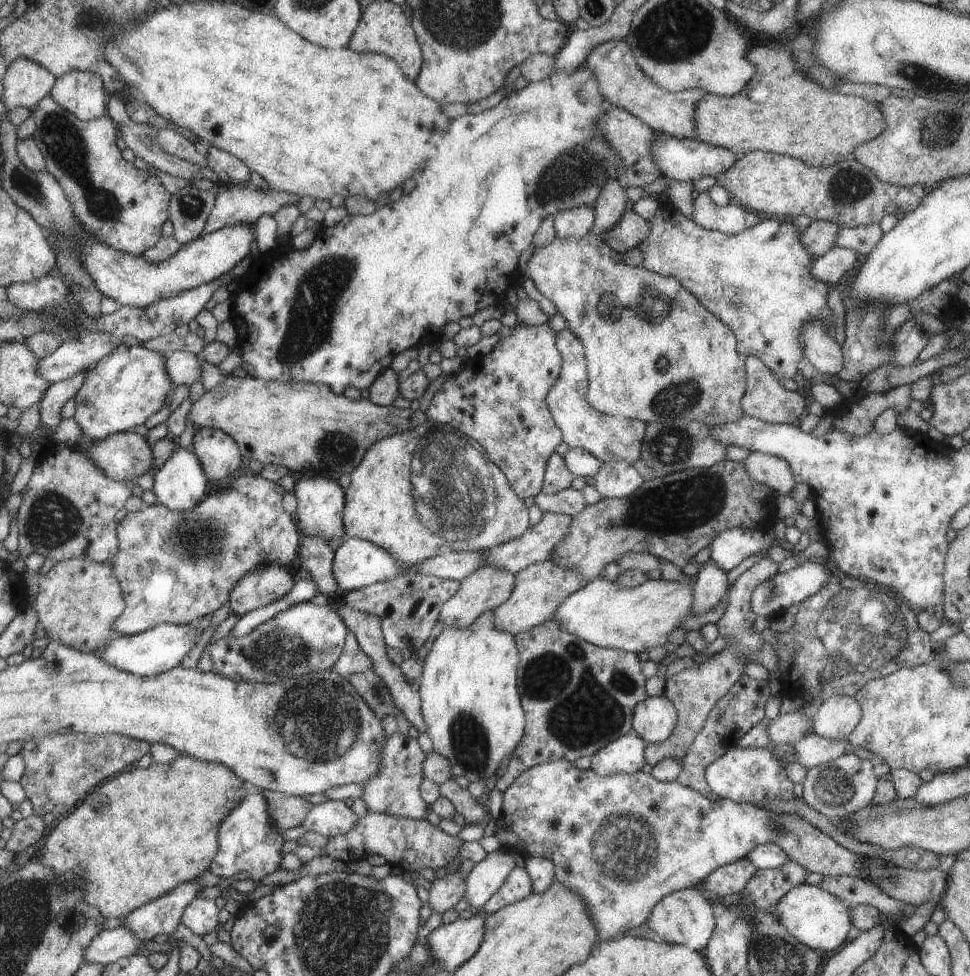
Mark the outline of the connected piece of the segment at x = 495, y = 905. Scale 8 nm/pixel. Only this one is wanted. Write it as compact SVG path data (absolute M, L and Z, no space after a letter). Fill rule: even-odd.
M515 867L505 877L499 888L487 899L480 911L485 915L493 914L504 906L520 901L532 892L532 881L528 871L523 867Z

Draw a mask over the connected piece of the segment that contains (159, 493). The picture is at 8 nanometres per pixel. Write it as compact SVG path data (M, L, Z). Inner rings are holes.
M177 447L152 476L156 502L172 511L192 509L205 498L204 470L195 453Z

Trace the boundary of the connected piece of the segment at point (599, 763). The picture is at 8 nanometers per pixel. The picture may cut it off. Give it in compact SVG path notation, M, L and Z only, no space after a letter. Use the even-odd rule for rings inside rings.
M635 732L624 734L592 754L589 769L601 777L637 772L646 763L643 748L647 748L647 743L640 736L635 736Z

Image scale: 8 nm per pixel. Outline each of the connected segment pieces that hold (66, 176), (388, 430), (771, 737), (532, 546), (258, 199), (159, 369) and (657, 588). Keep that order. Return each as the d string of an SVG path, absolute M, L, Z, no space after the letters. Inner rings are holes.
M51 93L35 106L33 114L36 118L36 131L32 137L45 155L46 168L63 185L75 214L86 230L91 235L96 235L102 243L130 255L142 255L150 247L149 244L155 244L159 240L161 224L163 220L167 220L169 194L159 184L157 177L135 168L131 162L125 162L117 146L119 125L108 114L90 121L81 120L70 110L63 108Z
M227 376L224 382L205 393L190 406L186 418L193 422L193 428L216 428L233 435L244 463L257 460L261 465L281 465L288 471L303 474L325 474L338 480L341 474L349 474L360 464L363 454L376 441L389 435L421 426L429 420L419 409L400 409L393 405L379 406L369 399L350 400L344 395L333 394L328 386L319 383L299 381L266 381L246 376L244 378Z
M792 711L779 714L769 722L767 728L768 740L773 745L793 744L807 736L807 731L812 728L812 717Z
M549 511L544 512L540 519L535 524L529 525L520 537L515 537L513 540L501 543L492 549L481 551L484 556L484 564L498 566L500 569L508 570L515 575L516 572L534 562L547 560L551 558L555 545L568 533L568 526L571 521L572 517L570 516Z
M221 186L215 196L214 205L206 218L205 226L197 236L199 238L209 234L211 231L223 228L225 225L247 223L249 226L253 226L260 214L271 214L283 205L296 205L299 198L291 193L275 189L257 190L257 188L251 188L251 186L247 186L244 189L236 186Z
M127 335L115 354L103 358L91 368L81 390L76 394L75 418L85 436L91 440L104 440L118 432L129 431L143 424L151 414L163 406L171 379L164 364L165 356L151 352L143 342Z
M597 576L565 598L556 608L553 619L566 631L595 646L645 654L665 644L669 633L693 615L693 589L694 585L689 582L663 579L645 579L640 585L621 587L617 582Z

